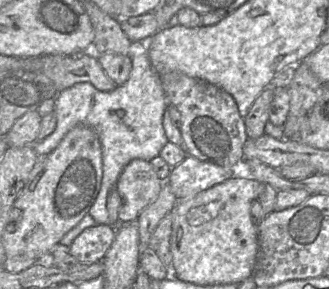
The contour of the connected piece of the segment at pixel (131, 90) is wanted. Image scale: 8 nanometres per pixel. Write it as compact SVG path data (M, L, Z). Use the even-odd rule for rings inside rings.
M132 41L129 57L132 61L129 79L123 85L116 86L114 90L103 92L91 83L81 82L59 92L55 97L54 111L57 120L54 131L45 139L33 144L38 157L47 155L54 151L64 136L77 125L92 128L101 143L103 175L99 193L89 213L60 240L59 243L62 245L70 247L74 239L88 227L110 224L107 199L110 189L115 187L124 167L133 159L150 162L160 155L162 148L168 142L162 123L168 100L161 76L149 60L147 41Z

